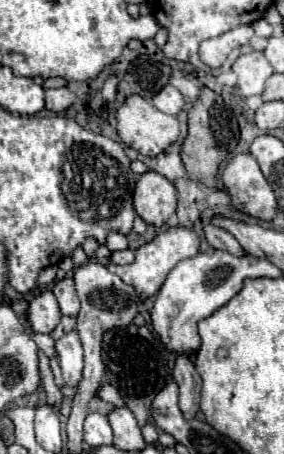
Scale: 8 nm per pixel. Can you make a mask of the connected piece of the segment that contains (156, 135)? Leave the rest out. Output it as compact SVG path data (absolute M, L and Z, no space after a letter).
M128 96L126 102L118 108L116 112L116 120L118 120L118 134L122 138L124 144L128 144L130 148L138 150L142 156L158 156L162 154L168 146L172 146L178 136L180 136L180 124L174 116L160 112L158 108L154 108L152 102L144 100L142 96Z

